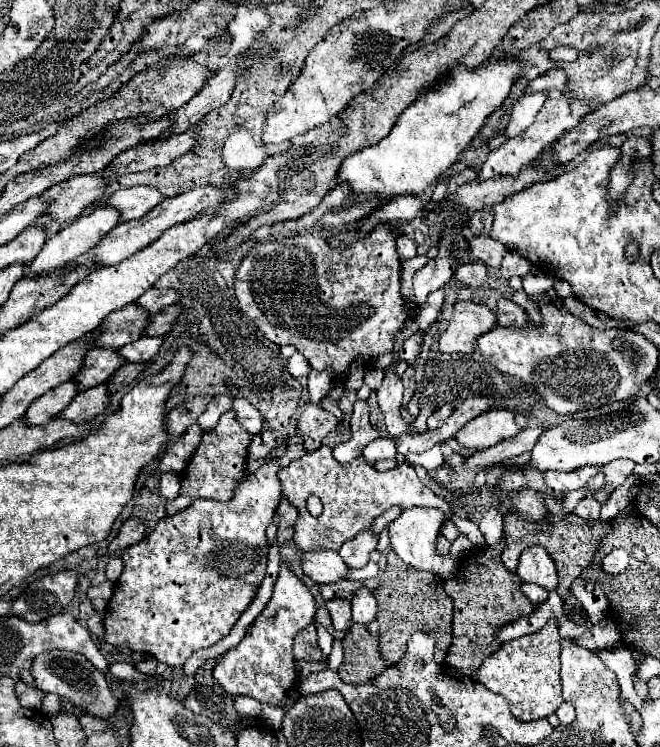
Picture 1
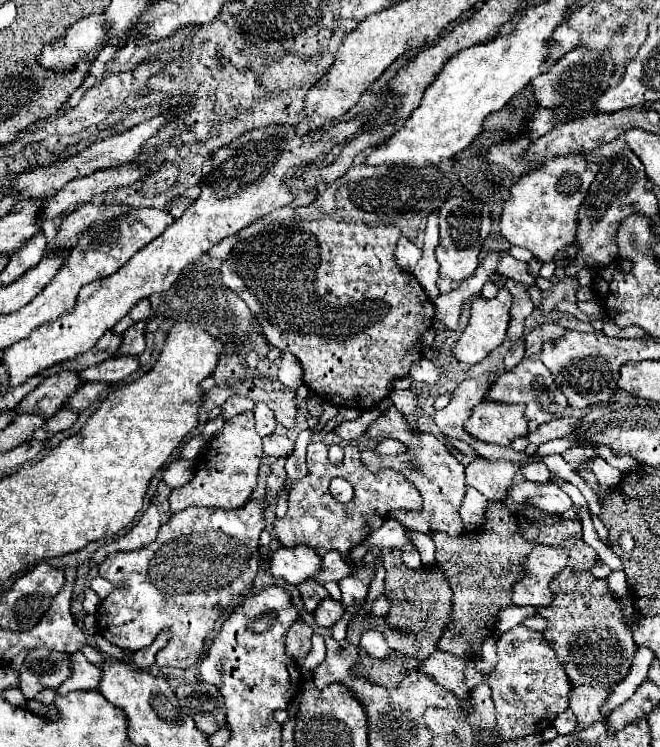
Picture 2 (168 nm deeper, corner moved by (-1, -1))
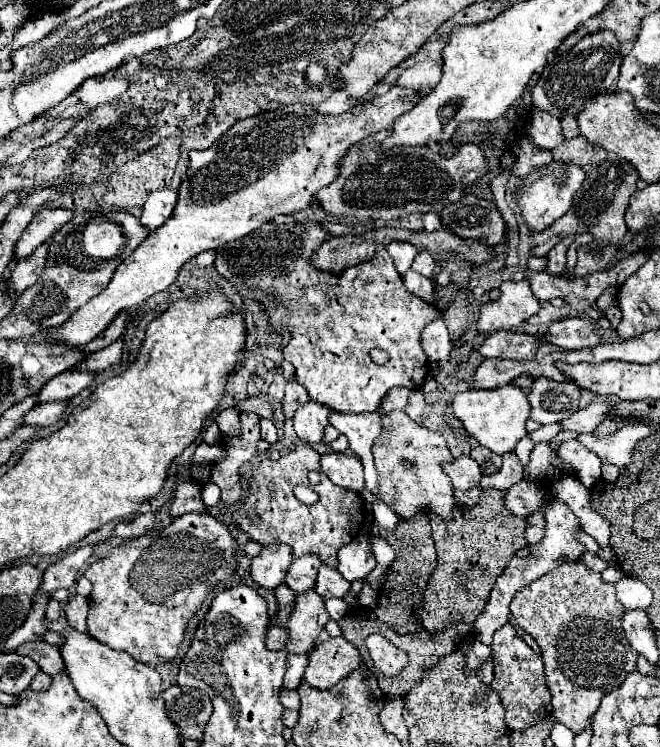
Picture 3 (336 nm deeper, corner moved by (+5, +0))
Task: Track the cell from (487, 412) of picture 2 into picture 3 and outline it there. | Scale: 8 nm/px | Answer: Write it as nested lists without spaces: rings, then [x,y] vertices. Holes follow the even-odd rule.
[[[504,385],[488,391],[470,389],[464,393],[456,393],[452,399],[452,409],[454,415],[464,423],[470,437],[474,437],[480,445],[492,449],[498,455],[514,451],[516,443],[526,435],[524,423],[528,419],[530,403],[526,399],[526,393],[516,385]]]

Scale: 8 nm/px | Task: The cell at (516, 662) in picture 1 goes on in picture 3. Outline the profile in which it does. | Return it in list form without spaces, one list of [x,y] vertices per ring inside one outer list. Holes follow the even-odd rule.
[[[510,623],[500,627],[494,633],[492,641],[492,653],[494,653],[494,681],[492,689],[498,693],[504,709],[506,709],[506,725],[510,731],[516,729],[528,729],[536,721],[542,721],[550,717],[552,703],[550,703],[550,689],[546,685],[544,665],[542,657],[530,649],[514,631]]]

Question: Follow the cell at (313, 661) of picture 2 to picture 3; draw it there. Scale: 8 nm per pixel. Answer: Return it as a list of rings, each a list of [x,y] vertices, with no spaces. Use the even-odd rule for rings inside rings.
[[[308,653],[300,655],[288,655],[286,659],[286,677],[284,677],[284,687],[286,689],[296,689],[302,683],[302,675],[308,665]]]

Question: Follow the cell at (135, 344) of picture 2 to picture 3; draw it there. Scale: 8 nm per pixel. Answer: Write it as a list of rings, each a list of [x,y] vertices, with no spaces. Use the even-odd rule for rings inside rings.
[[[122,337],[118,341],[114,341],[112,345],[96,351],[96,353],[88,353],[86,355],[86,361],[80,367],[76,367],[76,369],[98,373],[98,371],[108,369],[110,365],[120,363],[120,359],[122,359]]]

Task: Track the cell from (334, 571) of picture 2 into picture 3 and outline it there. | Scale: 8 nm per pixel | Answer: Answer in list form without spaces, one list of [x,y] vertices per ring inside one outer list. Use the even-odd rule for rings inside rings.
[[[304,555],[292,561],[288,575],[286,575],[286,585],[292,587],[296,593],[308,591],[316,587],[316,573],[322,565],[322,559],[318,555]]]

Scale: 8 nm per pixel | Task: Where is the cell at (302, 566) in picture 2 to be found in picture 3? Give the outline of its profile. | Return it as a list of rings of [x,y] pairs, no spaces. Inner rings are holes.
[[[268,545],[262,547],[262,553],[252,559],[250,573],[258,585],[266,589],[276,589],[284,583],[292,559],[294,555],[288,545]]]

